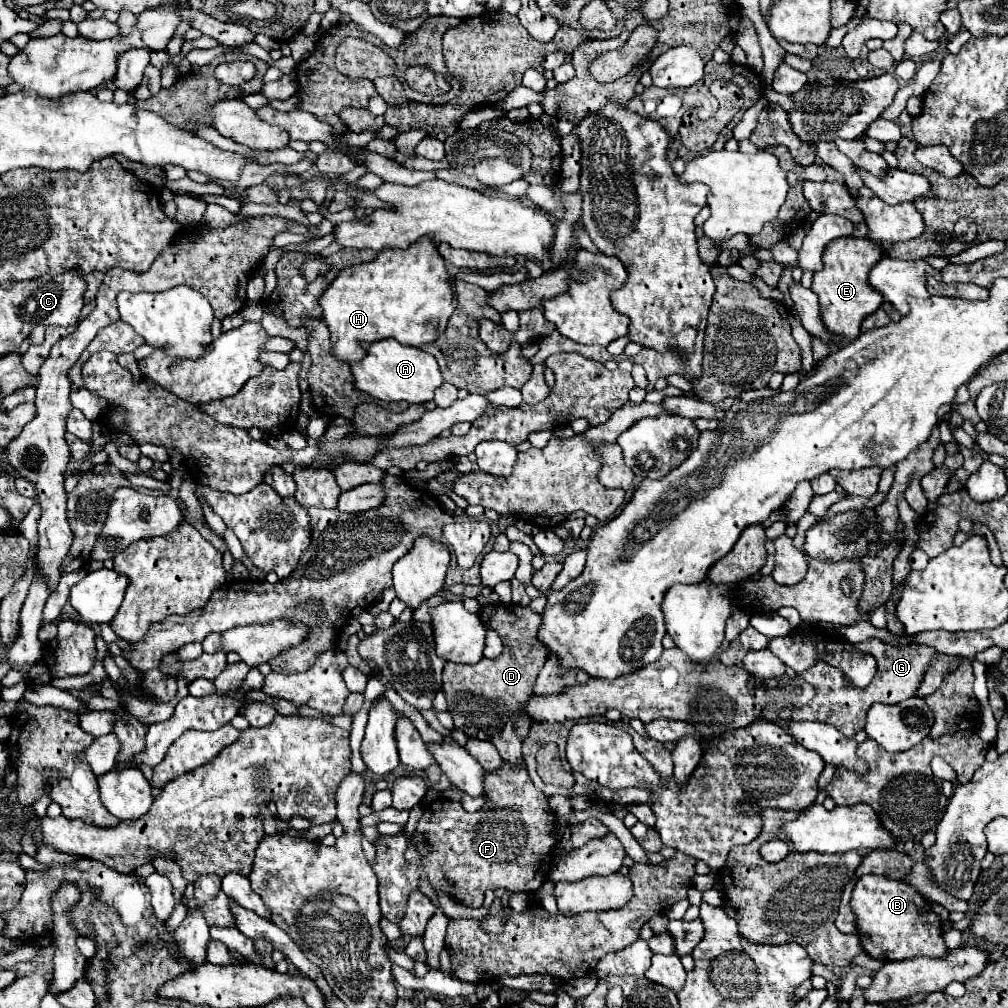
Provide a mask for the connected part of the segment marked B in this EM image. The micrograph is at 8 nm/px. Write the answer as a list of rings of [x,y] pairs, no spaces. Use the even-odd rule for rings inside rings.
[[[883,875],[861,877],[851,895],[851,909],[863,951],[873,959],[899,961],[917,955],[939,959],[949,951],[943,941],[941,917],[931,909],[931,903],[905,881]]]

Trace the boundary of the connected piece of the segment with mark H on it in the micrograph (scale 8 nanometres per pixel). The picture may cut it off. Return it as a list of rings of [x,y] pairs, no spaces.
[[[419,239],[419,243],[413,243],[409,249],[383,249],[377,253],[377,257],[379,259],[375,261],[343,269],[319,299],[323,321],[331,331],[331,351],[337,359],[343,359],[349,365],[361,361],[367,353],[363,343],[389,337],[413,347],[433,343],[445,331],[445,325],[455,311],[455,295],[451,289],[449,273],[431,239]]]

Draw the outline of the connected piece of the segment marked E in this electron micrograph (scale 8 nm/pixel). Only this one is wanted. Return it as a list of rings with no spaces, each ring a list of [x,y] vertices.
[[[841,237],[831,241],[825,247],[823,253],[823,269],[813,275],[813,291],[819,295],[819,309],[821,309],[821,321],[833,335],[839,335],[841,339],[837,343],[829,343],[829,353],[835,353],[837,349],[843,349],[843,345],[851,343],[861,333],[861,321],[875,313],[883,305],[883,297],[871,289],[867,283],[867,275],[871,267],[881,259],[883,251],[877,243],[871,243],[869,239],[857,239],[857,237]]]

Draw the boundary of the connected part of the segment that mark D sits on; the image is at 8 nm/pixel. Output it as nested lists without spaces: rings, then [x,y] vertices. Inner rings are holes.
[[[485,605],[485,607],[481,607],[479,615],[491,629],[495,629],[501,635],[503,653],[497,659],[483,657],[479,663],[465,663],[465,665],[447,663],[445,665],[445,669],[443,669],[443,691],[445,691],[447,703],[449,703],[447,711],[451,713],[451,717],[455,721],[455,729],[465,731],[469,737],[491,741],[497,747],[499,755],[509,765],[525,767],[525,761],[523,761],[523,755],[521,755],[521,743],[529,733],[531,721],[523,719],[523,715],[517,713],[517,707],[531,697],[533,687],[535,687],[535,679],[537,679],[539,671],[543,669],[547,655],[549,655],[547,647],[543,647],[543,643],[539,643],[539,639],[537,639],[539,623],[541,623],[543,617],[539,613],[535,613],[531,607],[519,607],[519,605],[507,605],[507,607],[505,605]]]

